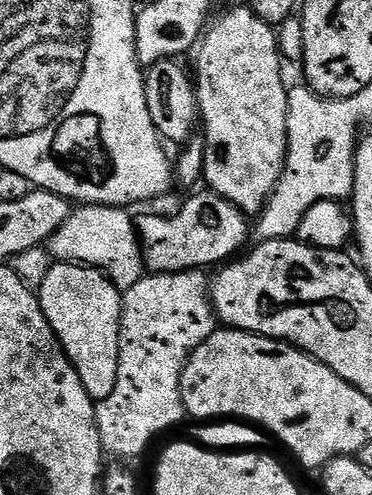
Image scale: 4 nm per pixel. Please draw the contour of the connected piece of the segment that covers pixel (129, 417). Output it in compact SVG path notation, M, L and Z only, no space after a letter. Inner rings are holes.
M201 269L182 273L150 273L136 287L122 293L120 367L116 388L108 399L97 402L94 414L102 448L118 457L138 457L153 437L187 420L182 402L182 372L188 359L213 335L214 303L210 300L209 276Z

